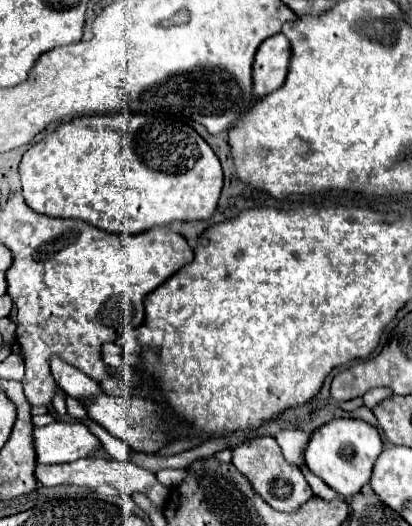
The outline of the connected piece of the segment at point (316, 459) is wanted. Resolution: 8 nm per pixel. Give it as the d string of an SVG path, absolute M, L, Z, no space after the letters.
M337 418L329 424L315 430L305 448L305 464L313 474L317 474L327 486L331 486L339 496L353 498L361 492L365 484L369 484L373 466L383 450L383 442L379 430L363 420L347 420Z

